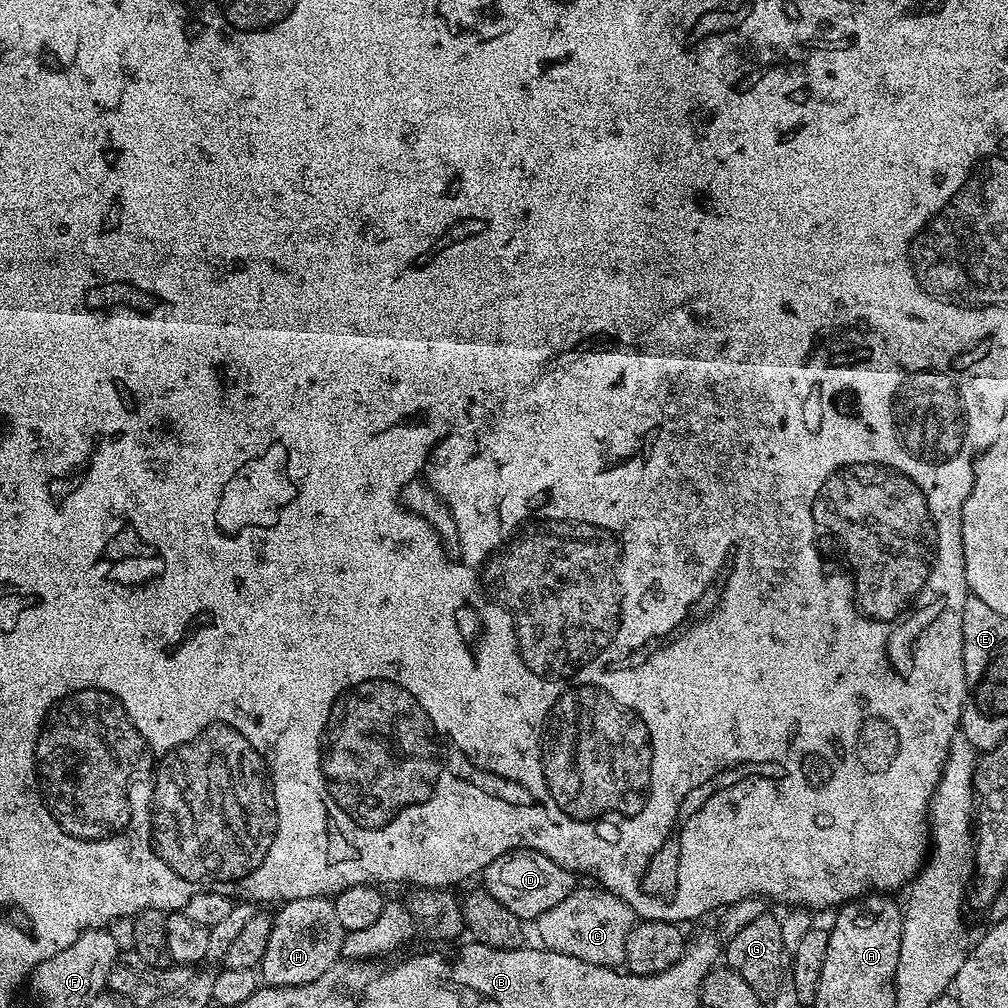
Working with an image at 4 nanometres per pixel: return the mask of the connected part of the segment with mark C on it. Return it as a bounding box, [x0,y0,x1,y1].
[534,887,634,969]

